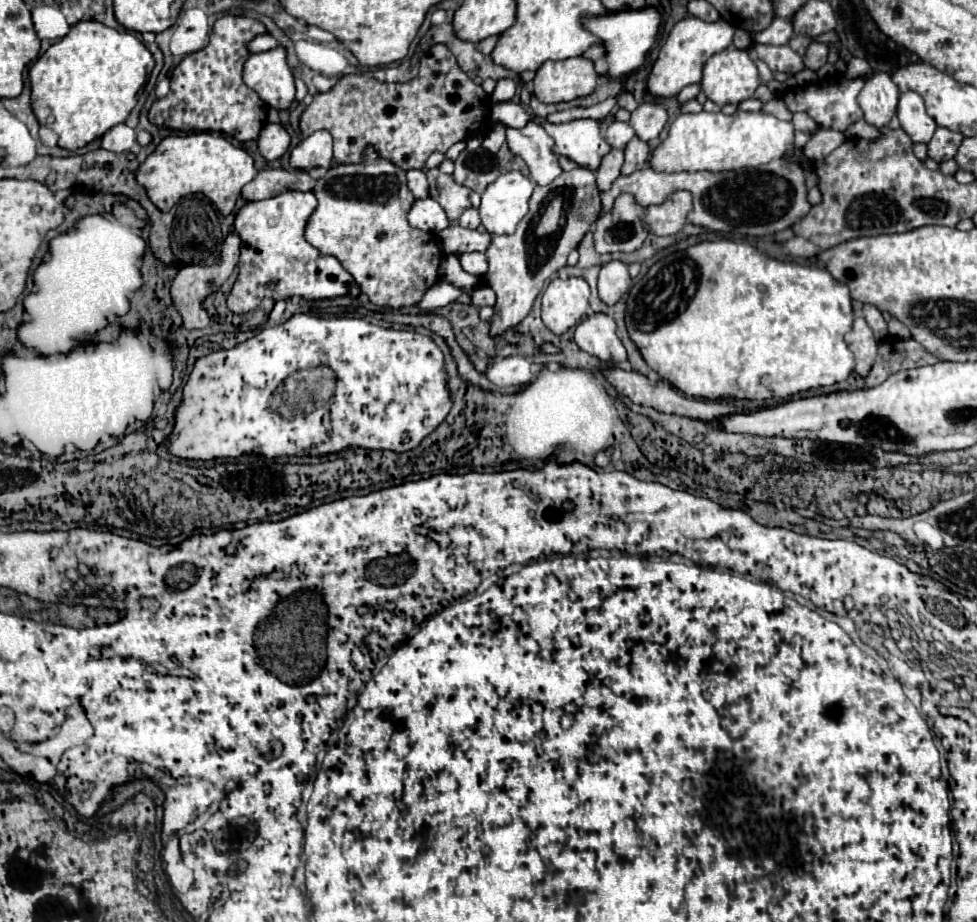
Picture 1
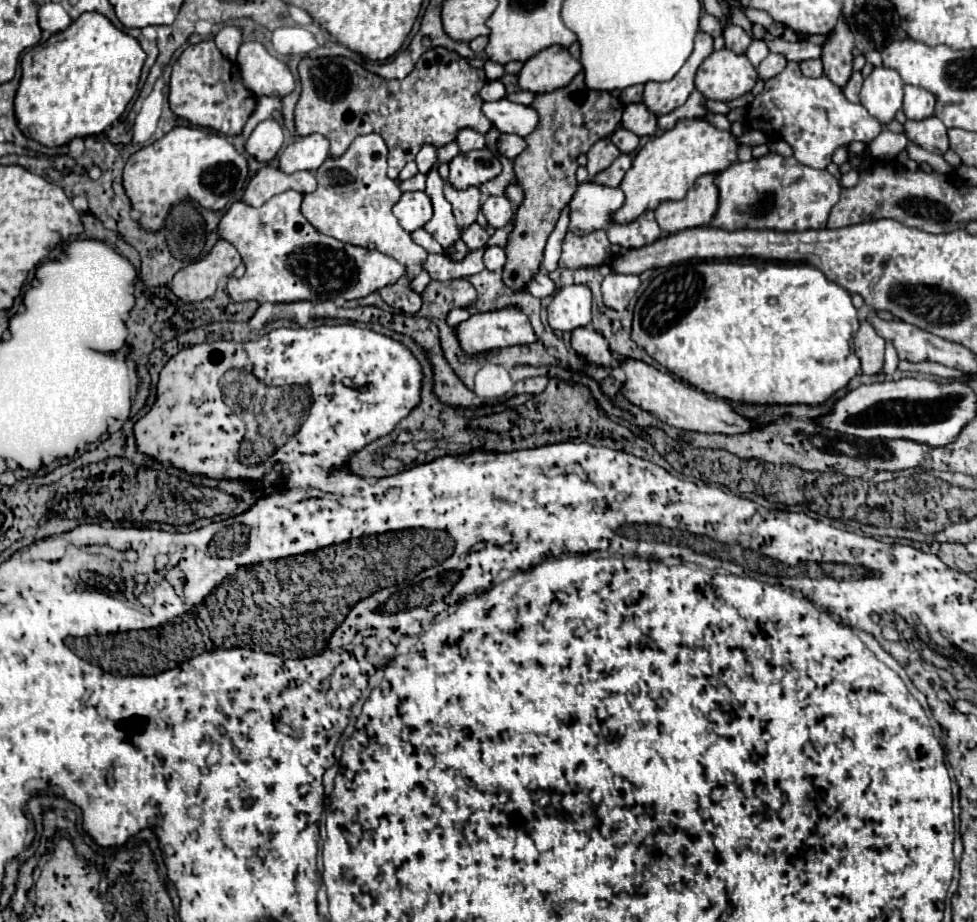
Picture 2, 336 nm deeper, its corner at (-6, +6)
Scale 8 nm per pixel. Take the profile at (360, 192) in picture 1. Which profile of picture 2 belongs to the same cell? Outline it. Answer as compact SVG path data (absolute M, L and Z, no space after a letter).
M364 134L358 136L342 156L326 158L316 170L318 188L312 194L306 194L302 200L302 214L318 232L326 236L368 250L378 248L378 252L392 256L406 268L406 278L414 280L428 258L428 252L412 240L412 236L392 214L402 190L398 182L386 176L386 156L388 148L382 136Z

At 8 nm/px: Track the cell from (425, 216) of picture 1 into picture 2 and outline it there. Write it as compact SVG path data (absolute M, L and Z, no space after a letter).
M404 192L394 206L394 216L406 232L422 228L432 218L432 200L424 192Z

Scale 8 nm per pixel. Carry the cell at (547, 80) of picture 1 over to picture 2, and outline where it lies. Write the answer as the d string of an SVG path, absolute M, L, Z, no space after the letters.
M550 46L524 62L524 68L518 74L518 84L522 90L546 94L570 84L580 70L582 62L574 60L566 48Z

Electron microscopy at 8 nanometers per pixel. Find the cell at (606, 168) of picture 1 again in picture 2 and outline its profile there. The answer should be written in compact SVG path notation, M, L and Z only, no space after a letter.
M610 138L598 140L590 150L588 150L588 174L594 178L598 172L606 170L616 158L620 156L620 150L612 144Z

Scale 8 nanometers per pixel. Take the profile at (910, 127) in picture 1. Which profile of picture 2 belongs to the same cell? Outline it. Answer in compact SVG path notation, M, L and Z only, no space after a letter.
M904 86L902 111L908 120L924 120L934 116L934 96L920 86Z

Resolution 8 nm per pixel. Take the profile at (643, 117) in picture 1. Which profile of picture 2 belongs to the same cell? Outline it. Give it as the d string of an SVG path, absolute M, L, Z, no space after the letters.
M628 104L622 114L622 126L636 136L654 136L658 130L658 116L644 104Z

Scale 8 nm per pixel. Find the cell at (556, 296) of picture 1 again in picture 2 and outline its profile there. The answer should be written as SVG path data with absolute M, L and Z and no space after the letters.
M586 284L562 286L548 304L548 324L552 330L574 330L590 322L592 292Z

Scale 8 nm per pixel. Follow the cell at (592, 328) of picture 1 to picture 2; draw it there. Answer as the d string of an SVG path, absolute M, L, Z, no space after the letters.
M576 328L572 330L572 348L574 352L582 354L588 362L604 366L604 368L618 368L620 362L614 358L608 340L590 328Z

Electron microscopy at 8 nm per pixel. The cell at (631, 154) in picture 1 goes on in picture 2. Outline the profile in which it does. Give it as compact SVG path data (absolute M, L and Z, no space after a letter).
M620 154L612 164L610 168L602 170L598 176L592 178L592 182L596 184L604 184L604 186L620 186L624 174L628 172L628 168L632 166L632 158L628 154Z

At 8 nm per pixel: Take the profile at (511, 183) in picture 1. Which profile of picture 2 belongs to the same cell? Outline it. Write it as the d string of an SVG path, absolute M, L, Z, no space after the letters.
M490 196L482 204L482 212L492 228L502 228L514 216L514 208L506 196Z

